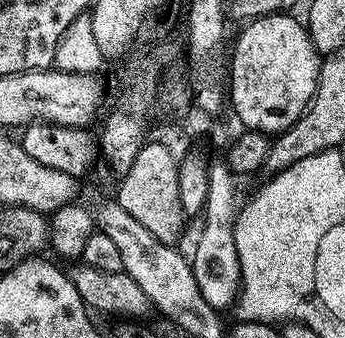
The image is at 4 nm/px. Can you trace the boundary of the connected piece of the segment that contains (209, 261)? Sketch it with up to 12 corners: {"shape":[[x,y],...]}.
{"shape":[[208,168],[204,227],[190,254],[206,304],[224,312],[242,283],[230,212],[234,174]]}

